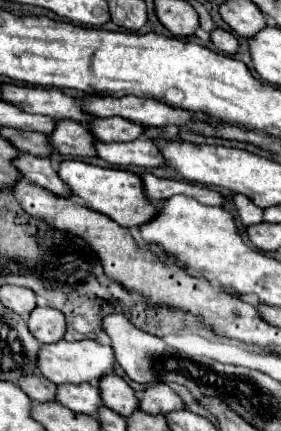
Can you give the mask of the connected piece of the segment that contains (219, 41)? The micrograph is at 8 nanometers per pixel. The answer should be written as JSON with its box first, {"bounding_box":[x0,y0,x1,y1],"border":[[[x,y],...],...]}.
{"bounding_box":[210,28,238,54],"border":[[[216,28],[214,32],[210,32],[210,40],[212,40],[214,48],[224,54],[236,54],[236,50],[238,50],[238,40],[226,30]]]}

